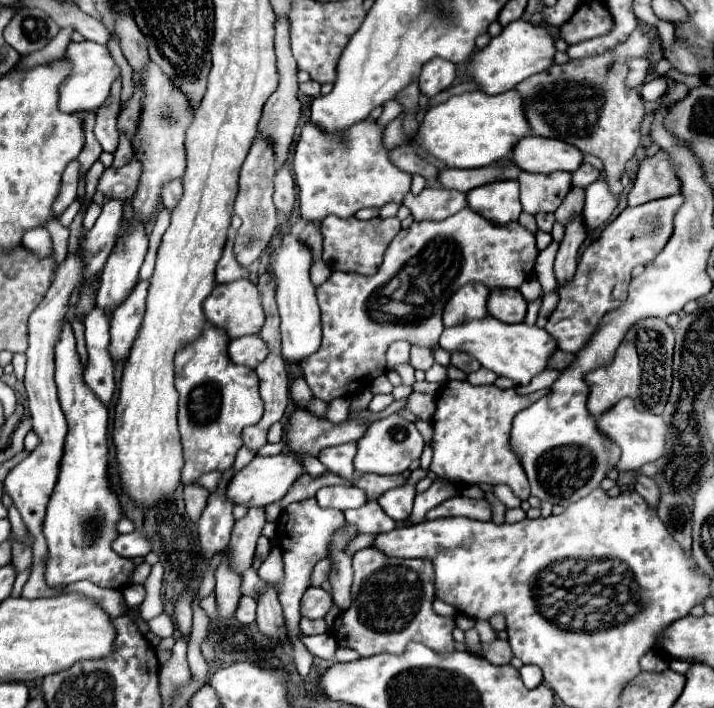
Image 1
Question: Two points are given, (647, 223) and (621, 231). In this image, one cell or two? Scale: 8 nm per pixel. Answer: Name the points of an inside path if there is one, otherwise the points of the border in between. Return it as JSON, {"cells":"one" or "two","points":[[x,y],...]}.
{"cells":"one","points":[[634,226]]}

